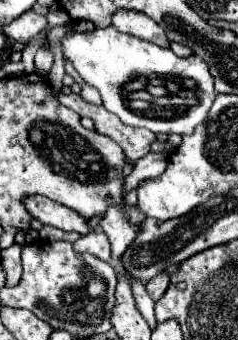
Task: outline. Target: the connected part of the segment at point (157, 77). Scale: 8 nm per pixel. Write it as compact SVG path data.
M114 27L94 29L90 33L74 31L62 37L60 43L62 43L64 61L72 63L72 67L78 71L84 83L100 91L104 107L110 113L118 115L120 121L124 121L124 125L144 127L144 129L150 129L152 133L164 133L164 135L192 133L204 121L216 97L212 75L208 71L208 65L200 57L180 59L170 49L160 49L150 41L144 41L126 33L118 33Z

